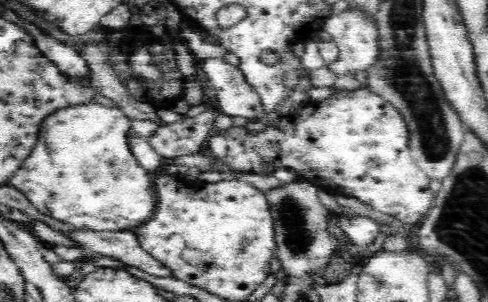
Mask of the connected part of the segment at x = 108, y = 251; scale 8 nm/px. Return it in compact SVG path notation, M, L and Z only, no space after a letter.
M54 229L60 231L86 252L95 251L101 255L121 260L158 277L170 276L170 270L140 248L138 240L130 230L110 231L109 229Z

